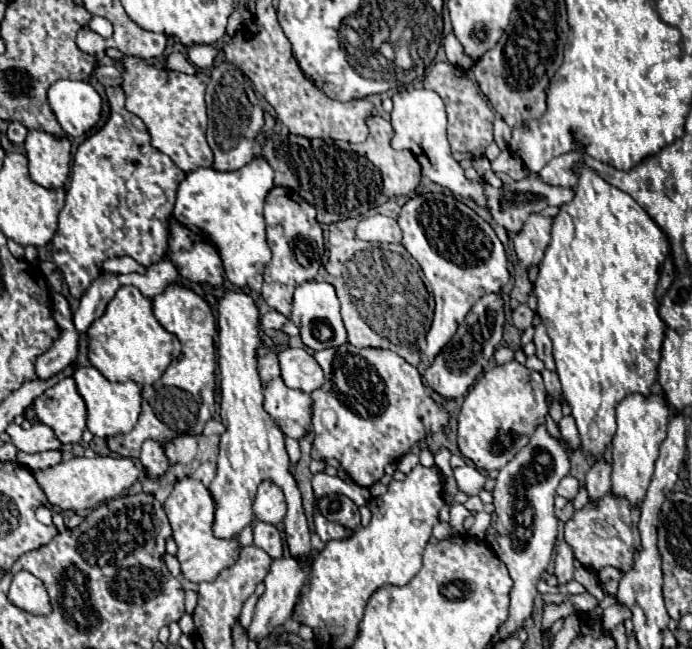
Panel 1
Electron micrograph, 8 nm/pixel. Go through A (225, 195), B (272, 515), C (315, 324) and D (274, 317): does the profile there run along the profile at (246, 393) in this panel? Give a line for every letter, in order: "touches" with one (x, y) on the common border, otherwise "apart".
A: touches (241, 287)
B: touches (282, 493)
C: apart
D: touches (260, 320)

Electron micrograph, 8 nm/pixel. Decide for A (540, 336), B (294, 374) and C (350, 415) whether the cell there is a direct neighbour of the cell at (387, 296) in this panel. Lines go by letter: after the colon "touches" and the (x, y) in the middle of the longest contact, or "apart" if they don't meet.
A: apart
B: apart
C: touches (385, 350)

